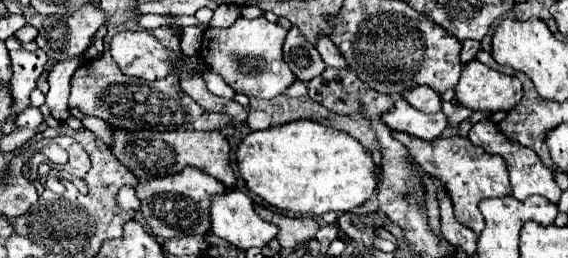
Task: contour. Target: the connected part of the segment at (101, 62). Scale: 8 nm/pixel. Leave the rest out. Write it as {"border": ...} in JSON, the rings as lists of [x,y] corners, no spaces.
{"border":[[[104,47],[104,53],[92,61],[82,63],[80,69],[76,69],[76,73],[72,75],[72,93],[70,93],[70,107],[78,107],[82,113],[86,115],[94,115],[100,117],[104,121],[108,121],[112,127],[122,127],[128,131],[174,131],[174,129],[196,129],[196,131],[220,131],[224,127],[230,125],[232,117],[230,115],[222,115],[222,113],[212,113],[202,109],[192,97],[188,97],[180,85],[178,85],[178,77],[176,75],[168,75],[164,79],[158,81],[146,81],[146,79],[134,79],[134,77],[126,77],[120,67],[114,63],[110,49]]]}

